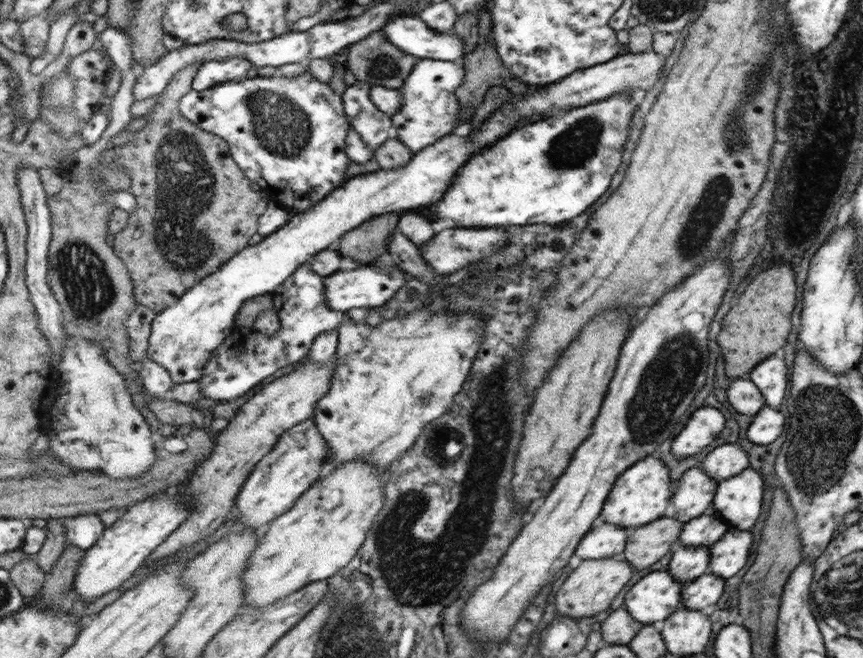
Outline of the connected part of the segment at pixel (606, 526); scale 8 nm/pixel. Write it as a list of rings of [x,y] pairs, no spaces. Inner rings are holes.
[[[601,521],[585,535],[585,540],[579,542],[581,548],[577,548],[577,556],[581,561],[611,558],[615,554],[623,554],[623,546],[627,546],[629,528],[620,527]]]

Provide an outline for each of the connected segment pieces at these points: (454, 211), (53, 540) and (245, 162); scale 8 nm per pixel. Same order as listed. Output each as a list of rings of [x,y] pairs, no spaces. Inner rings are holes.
[[[613,96],[612,99],[599,100],[599,102],[587,104],[583,107],[573,107],[572,111],[563,114],[563,116],[557,116],[556,118],[545,117],[519,126],[519,128],[509,132],[505,137],[501,137],[495,143],[490,144],[489,148],[485,148],[485,152],[477,153],[477,156],[469,158],[469,164],[465,168],[461,168],[461,176],[457,180],[453,180],[453,188],[449,188],[449,192],[443,196],[443,200],[437,206],[429,208],[431,216],[435,216],[439,220],[443,220],[443,218],[445,220],[453,220],[453,222],[457,222],[463,228],[469,228],[469,226],[489,226],[489,228],[495,228],[495,226],[497,228],[501,228],[501,226],[524,227],[523,224],[557,225],[558,223],[575,219],[576,216],[588,210],[601,195],[610,191],[613,173],[619,167],[619,163],[621,163],[621,155],[623,155],[633,112],[630,96]]]
[[[49,519],[47,520],[48,527],[48,539],[42,546],[42,549],[35,555],[38,563],[41,565],[41,570],[45,574],[53,572],[53,568],[56,567],[57,562],[60,560],[60,556],[67,546],[66,528],[61,519]]]
[[[309,69],[297,78],[256,76],[229,80],[202,92],[193,89],[180,101],[180,112],[202,130],[228,141],[233,159],[244,170],[244,176],[266,191],[269,201],[275,201],[292,214],[311,210],[335,191],[343,178],[348,177],[347,168],[353,164],[347,149],[352,124],[344,96],[337,94],[327,82],[317,80]]]

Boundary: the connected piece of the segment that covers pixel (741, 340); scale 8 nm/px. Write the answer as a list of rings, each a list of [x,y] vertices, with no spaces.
[[[789,266],[771,268],[767,272],[761,272],[761,276],[757,276],[757,280],[753,280],[743,290],[737,304],[727,312],[727,316],[723,318],[719,338],[717,338],[717,344],[723,350],[727,376],[747,374],[757,362],[785,348],[787,338],[793,336],[791,312],[795,308],[795,298],[802,297],[795,296],[797,292],[795,276],[797,274],[791,272]]]

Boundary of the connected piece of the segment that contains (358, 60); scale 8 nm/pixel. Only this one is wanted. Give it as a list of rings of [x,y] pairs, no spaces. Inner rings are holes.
[[[377,30],[368,34],[365,38],[351,43],[341,58],[347,69],[356,78],[357,81],[366,82],[369,87],[383,86],[389,89],[403,88],[405,78],[411,74],[415,66],[415,56],[403,52],[393,45],[391,41],[383,35],[383,32]]]

